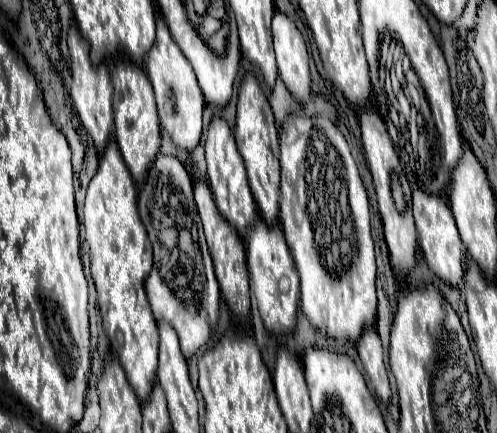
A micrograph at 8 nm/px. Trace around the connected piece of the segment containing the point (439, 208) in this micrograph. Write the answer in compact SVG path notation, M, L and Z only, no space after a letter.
M420 188L414 190L414 220L418 228L418 242L424 252L424 258L430 266L430 270L442 278L444 282L452 286L460 286L460 280L464 276L462 268L462 258L464 258L464 244L460 240L454 216L442 196L430 196L422 192Z

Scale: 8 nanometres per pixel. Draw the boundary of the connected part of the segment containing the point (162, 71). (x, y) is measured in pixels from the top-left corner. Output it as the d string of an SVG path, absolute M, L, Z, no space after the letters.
M160 16L156 20L156 42L152 50L146 56L146 68L148 68L148 78L154 86L156 94L156 104L158 104L158 116L160 116L160 126L172 136L172 140L184 148L184 150L194 150L200 142L202 136L202 110L204 110L204 96L200 92L200 86L196 82L196 76L192 72L192 66L180 52L178 44L172 40L172 34Z

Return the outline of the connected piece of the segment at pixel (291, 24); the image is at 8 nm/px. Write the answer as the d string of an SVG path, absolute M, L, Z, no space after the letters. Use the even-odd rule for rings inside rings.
M276 12L272 20L272 38L282 82L296 100L306 102L310 96L308 48L296 22L288 14Z

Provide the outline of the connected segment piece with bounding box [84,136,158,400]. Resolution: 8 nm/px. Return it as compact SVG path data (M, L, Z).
M114 136L100 158L100 168L86 192L84 206L86 240L90 246L90 270L98 290L98 306L112 350L120 356L126 376L140 400L146 400L156 378L158 326L146 300L144 282L152 270L152 246L138 216L134 180L116 148Z

